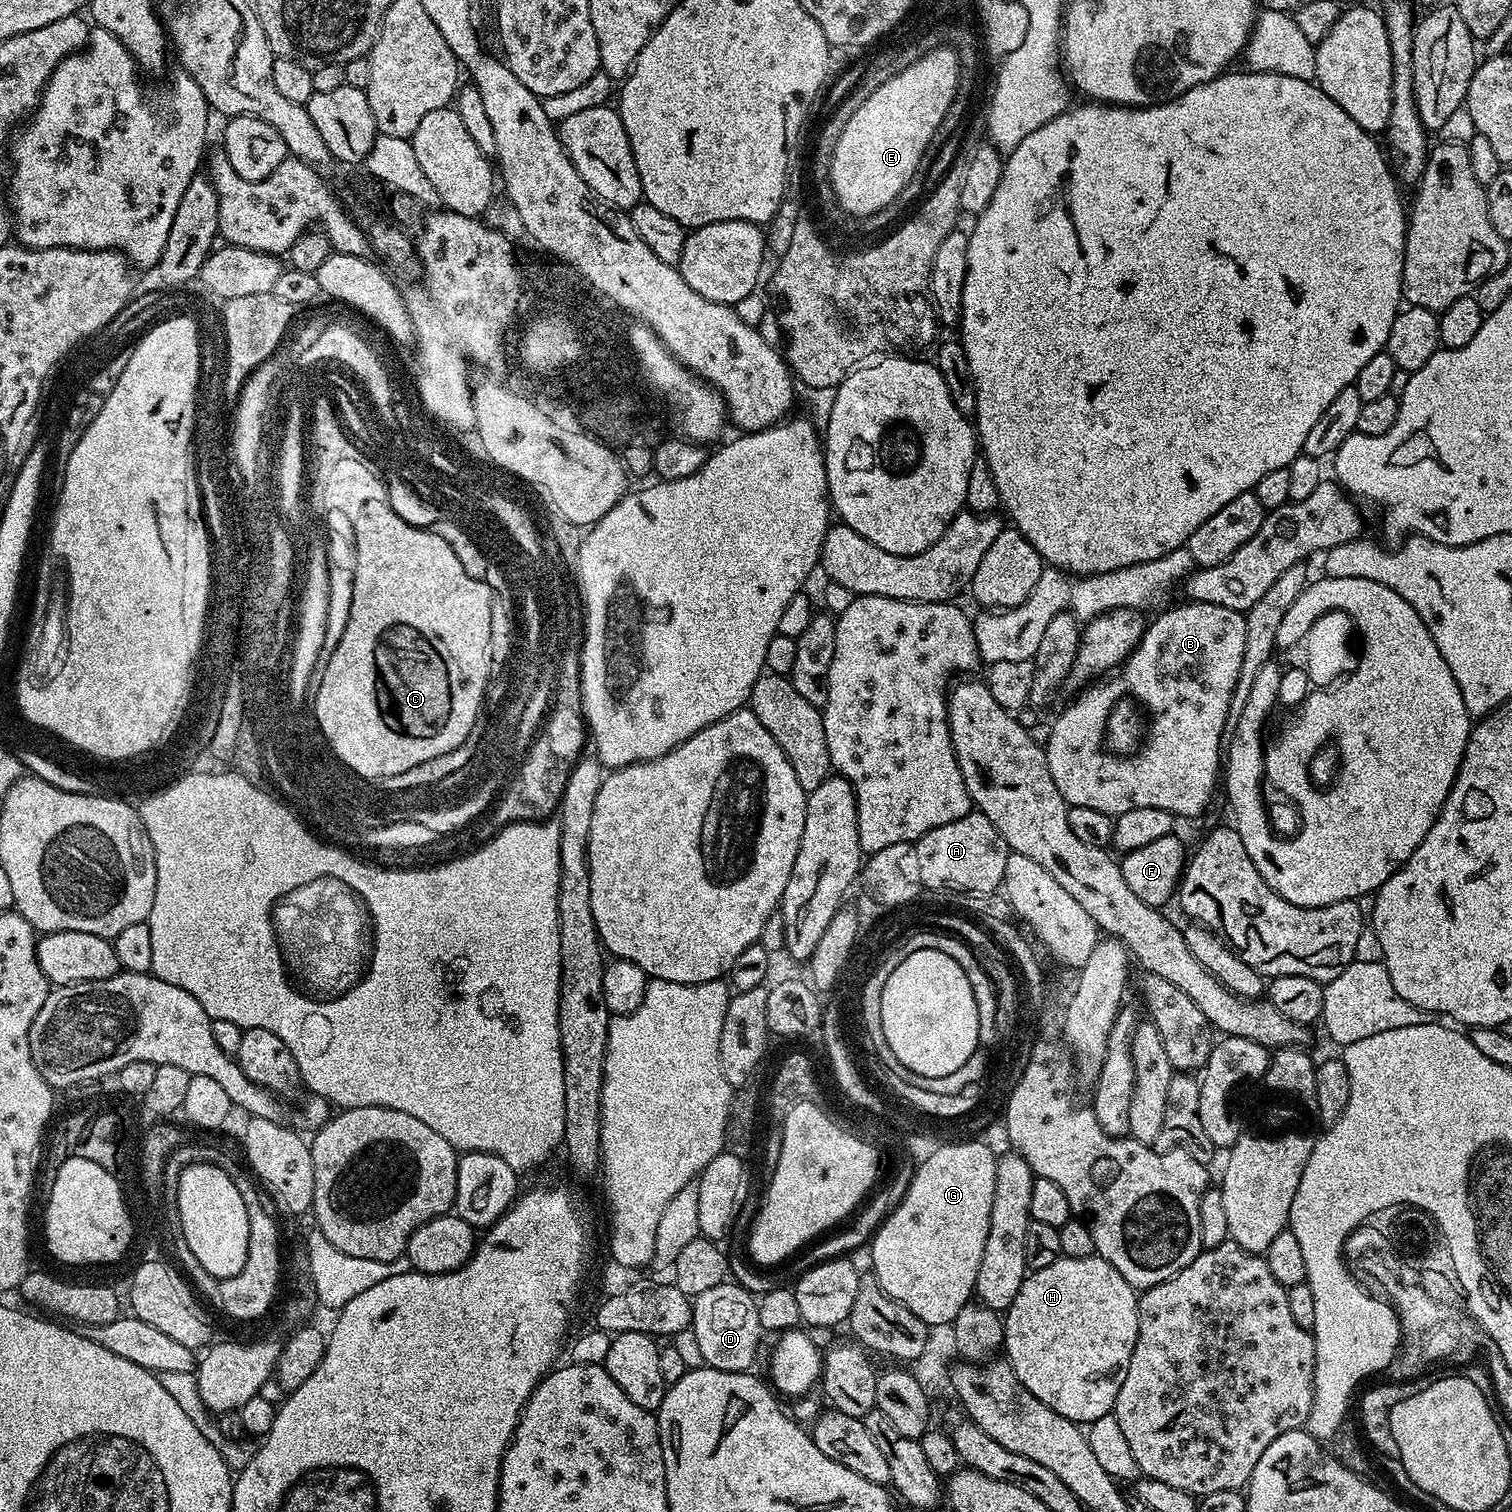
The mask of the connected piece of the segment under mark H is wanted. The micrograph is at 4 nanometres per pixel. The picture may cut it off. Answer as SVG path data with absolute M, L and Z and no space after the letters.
M1097 1255L1090 1258L1061 1256L1058 1262L1042 1266L1042 1270L1028 1272L1002 1319L1002 1348L1005 1353L1008 1351L1006 1359L1022 1386L1026 1386L1038 1402L1046 1402L1050 1410L1081 1426L1115 1409L1118 1390L1122 1390L1130 1354L1134 1354L1134 1342L1138 1338L1138 1292L1108 1260Z

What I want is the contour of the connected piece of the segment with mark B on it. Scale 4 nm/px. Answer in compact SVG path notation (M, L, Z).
M1183 602L1177 608L1172 608L1161 611L1156 621L1149 623L1144 629L1144 637L1140 639L1140 645L1128 655L1128 659L1120 665L1115 674L1109 675L1107 678L1101 679L1099 682L1093 683L1080 697L1077 698L1076 704L1072 704L1056 721L1052 724L1052 733L1048 736L1048 744L1046 740L1046 751L1048 753L1048 769L1050 770L1050 778L1054 778L1054 786L1058 786L1058 794L1062 794L1062 798L1069 806L1090 806L1090 810L1102 810L1102 814L1113 818L1120 816L1126 810L1134 810L1142 806L1154 806L1158 810L1166 810L1172 813L1173 817L1180 816L1200 816L1208 808L1208 803L1212 800L1212 795L1215 794L1216 788L1218 792L1218 777L1222 772L1222 732L1226 726L1226 714L1230 710L1230 698L1234 686L1238 682L1238 670L1242 670L1242 650L1246 650L1246 622L1244 621L1245 613L1235 612L1234 610L1226 610L1222 606L1214 606L1213 604L1197 604L1195 602Z

